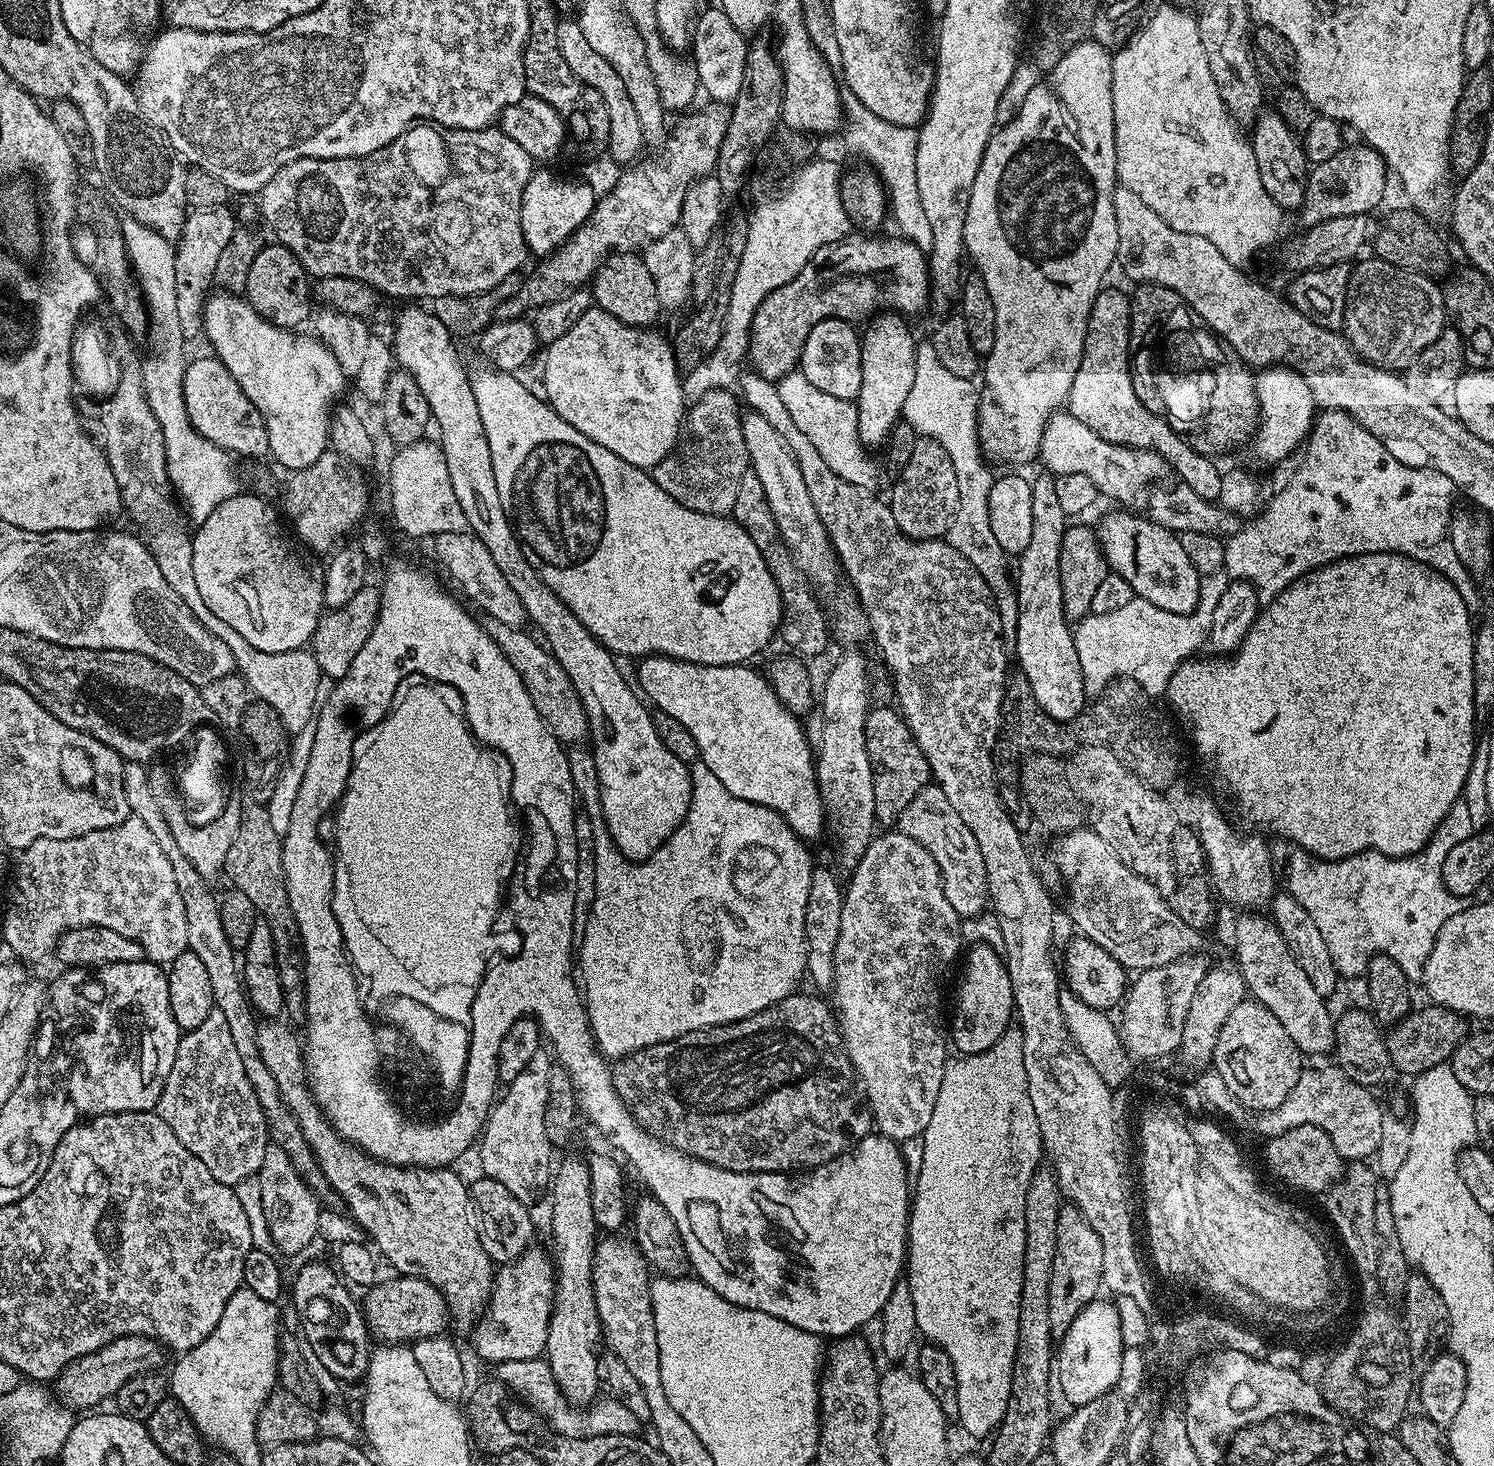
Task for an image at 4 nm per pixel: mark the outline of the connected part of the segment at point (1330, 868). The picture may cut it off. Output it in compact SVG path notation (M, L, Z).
M1461 798L1454 802L1454 806L1450 806L1446 818L1436 827L1427 846L1412 856L1387 856L1371 851L1359 852L1347 860L1321 860L1319 856L1312 856L1303 848L1291 849L1286 891L1304 907L1310 918L1314 918L1341 977L1363 977L1367 973L1368 964L1376 956L1394 958L1394 962L1402 966L1402 970L1413 982L1423 977L1426 958L1430 958L1430 950L1434 950L1438 930L1442 930L1449 918L1454 918L1454 914L1466 907L1465 897L1456 896L1446 887L1443 874L1446 854L1450 854L1450 850L1454 850L1458 842L1466 842L1466 838L1470 838L1478 828L1472 817L1472 808L1466 800Z

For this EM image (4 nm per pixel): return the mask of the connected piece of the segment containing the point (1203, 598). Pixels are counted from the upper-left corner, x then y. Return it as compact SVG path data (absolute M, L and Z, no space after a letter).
M1224 574L1205 575L1200 581L1198 606L1185 616L1170 614L1170 610L1162 610L1162 606L1139 598L1110 614L1085 616L1074 628L1085 697L1095 698L1109 684L1125 678L1139 686L1147 696L1159 698L1172 669L1178 670L1182 661L1195 657L1199 653L1196 651L1205 647L1214 610L1229 581Z

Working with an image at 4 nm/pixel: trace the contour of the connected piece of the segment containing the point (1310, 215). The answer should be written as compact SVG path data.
M1342 147L1338 154L1334 154L1334 158L1315 165L1309 171L1304 202L1298 212L1301 225L1311 226L1326 222L1330 218L1375 213L1375 208L1384 196L1384 187L1390 181L1390 173L1384 159L1375 149L1359 147Z

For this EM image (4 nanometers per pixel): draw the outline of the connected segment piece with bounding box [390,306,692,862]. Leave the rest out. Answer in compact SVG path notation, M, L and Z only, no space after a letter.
M404 307L408 308L402 309L396 316L396 329L392 332L392 340L390 339L391 352L395 363L403 371L409 372L414 382L418 382L418 390L426 394L426 402L432 411L434 428L440 431L438 443L446 458L446 470L450 474L450 486L454 486L454 498L458 498L458 506L462 506L462 514L466 514L466 522L472 535L477 536L482 546L486 546L486 551L494 557L498 570L502 570L502 574L506 577L506 583L514 589L514 594L518 594L518 599L522 601L529 621L533 625L536 623L535 631L542 637L543 643L560 663L562 670L566 670L570 682L574 682L574 690L578 690L578 698L586 710L590 751L596 763L596 773L600 783L598 812L599 815L604 815L603 827L608 833L609 840L616 843L616 849L628 860L633 862L649 860L670 839L674 830L678 830L678 826L686 818L692 797L692 773L689 765L674 758L674 754L670 754L670 750L662 746L662 738L658 738L658 730L654 730L649 705L641 699L630 680L628 685L627 678L620 673L620 668L616 665L617 657L607 648L603 648L592 637L590 630L582 626L582 622L578 622L570 606L566 606L566 602L562 602L562 598L558 598L554 590L550 590L550 586L542 582L538 570L534 570L526 554L522 554L522 546L514 534L512 523L506 518L506 510L502 510L502 498L498 498L498 482L494 482L490 442L486 442L486 430L482 426L482 414L474 398L469 371L464 370L456 354L457 341L427 307Z

